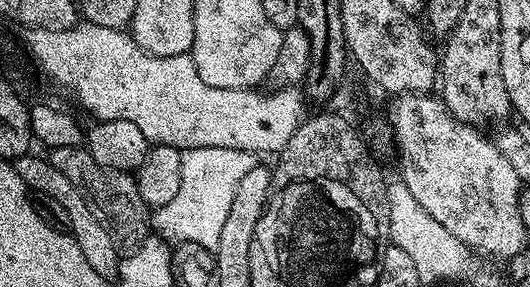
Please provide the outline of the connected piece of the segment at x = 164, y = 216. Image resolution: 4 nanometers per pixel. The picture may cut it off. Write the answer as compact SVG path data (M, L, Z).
M198 147L183 151L181 161L181 185L174 195L173 201L169 201L163 207L158 208L153 215L153 227L160 236L166 239L168 244L178 245L192 243L212 249L221 241L221 229L225 225L225 217L229 217L229 209L233 205L233 197L237 194L237 184L249 173L249 169L257 166L257 155L253 151L241 149L221 149L220 147Z

